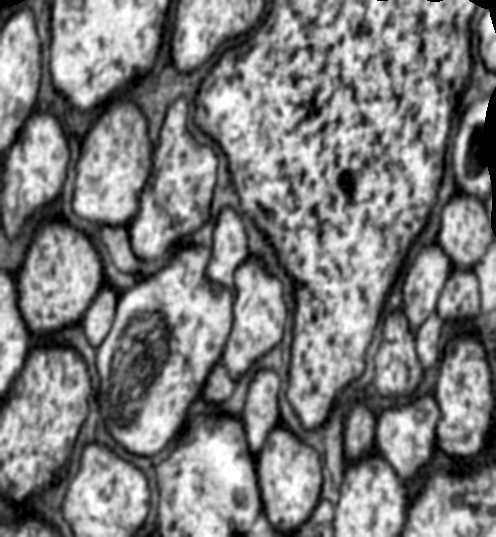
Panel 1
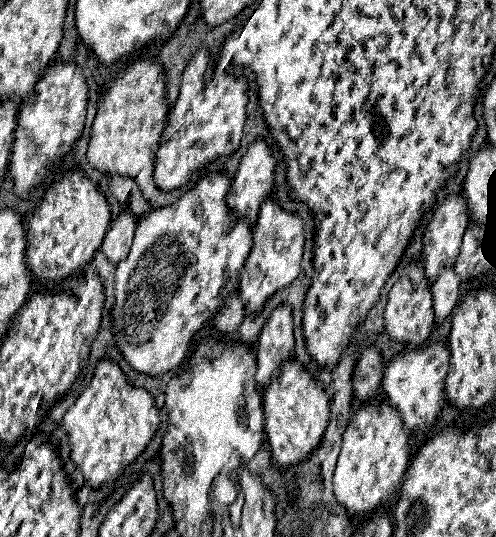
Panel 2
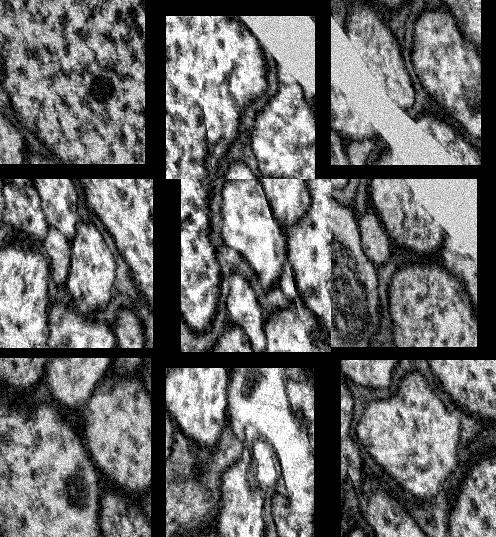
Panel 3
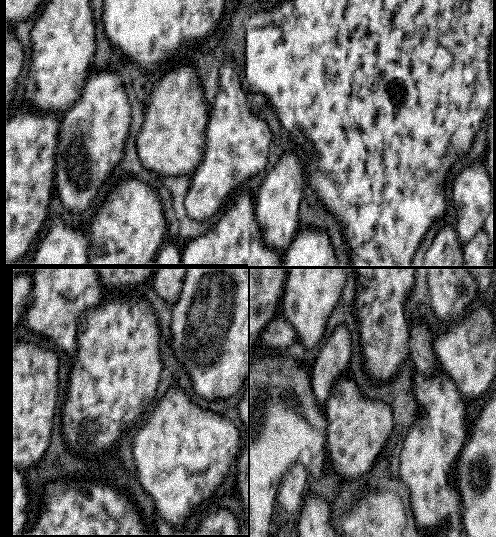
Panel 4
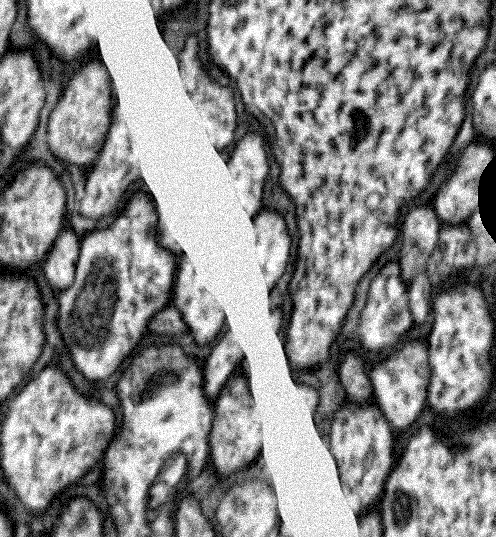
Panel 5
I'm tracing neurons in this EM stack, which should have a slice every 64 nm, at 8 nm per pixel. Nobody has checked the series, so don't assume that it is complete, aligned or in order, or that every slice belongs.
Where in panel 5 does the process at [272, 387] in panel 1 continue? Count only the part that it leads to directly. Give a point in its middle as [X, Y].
[225, 359]

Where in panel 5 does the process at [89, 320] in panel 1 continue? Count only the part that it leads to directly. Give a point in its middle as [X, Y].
[59, 270]

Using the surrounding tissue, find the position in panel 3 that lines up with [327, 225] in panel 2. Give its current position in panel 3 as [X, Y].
[193, 189]

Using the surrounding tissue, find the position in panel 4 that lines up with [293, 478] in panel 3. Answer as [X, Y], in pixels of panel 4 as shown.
[263, 514]

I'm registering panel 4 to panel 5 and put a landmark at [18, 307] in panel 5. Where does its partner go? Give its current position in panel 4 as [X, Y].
[130, 334]

